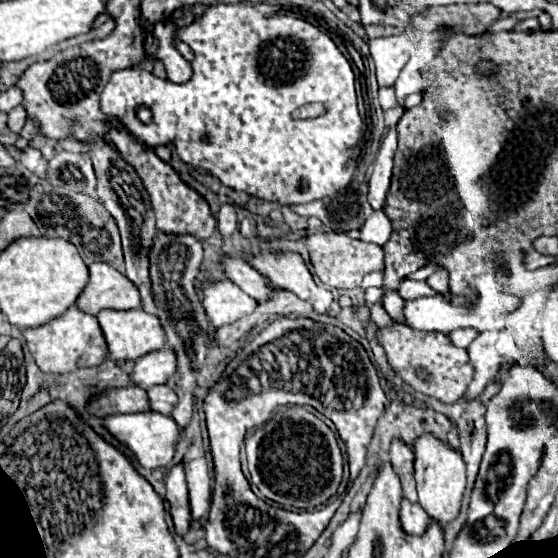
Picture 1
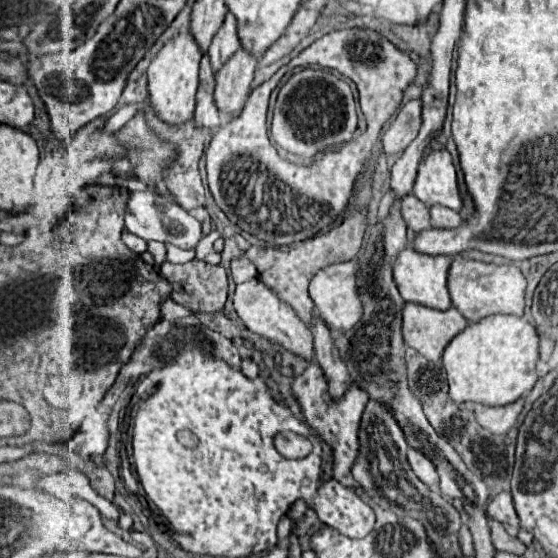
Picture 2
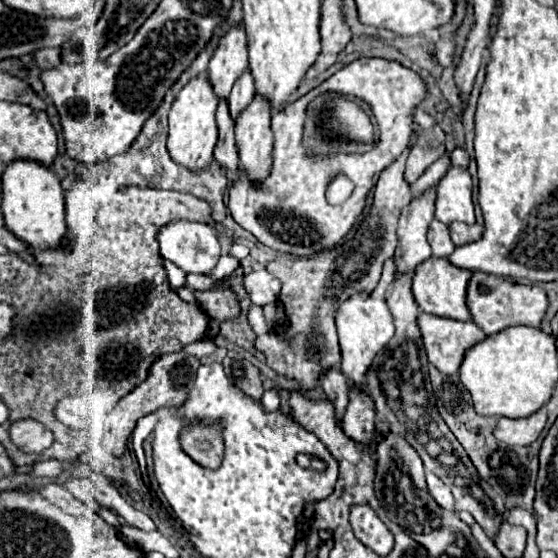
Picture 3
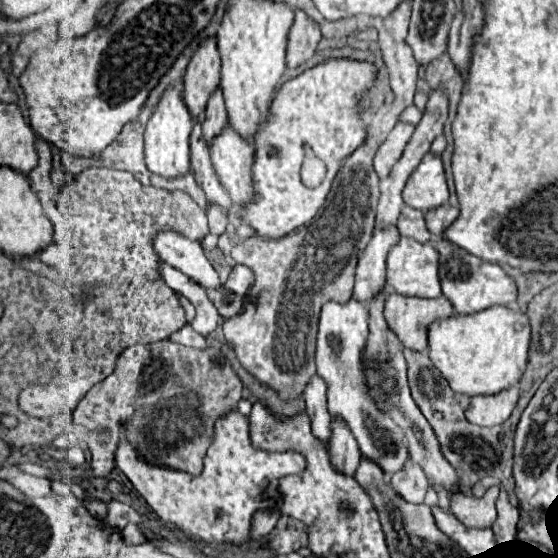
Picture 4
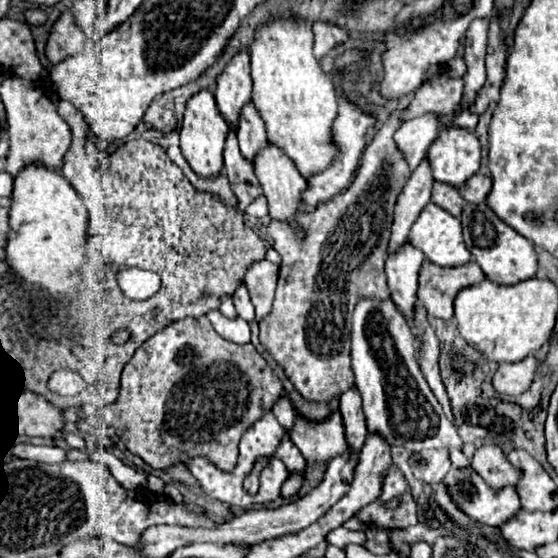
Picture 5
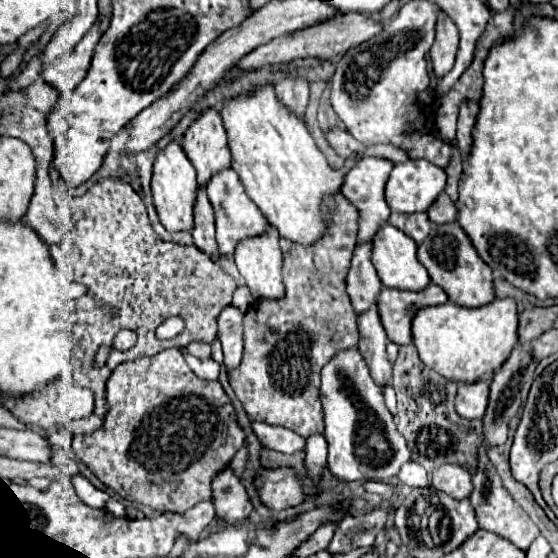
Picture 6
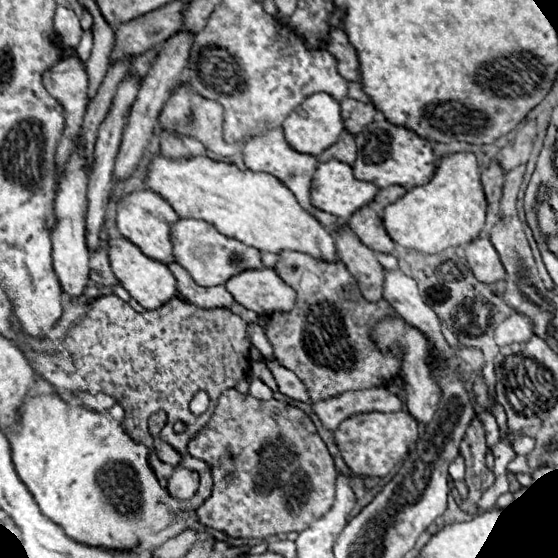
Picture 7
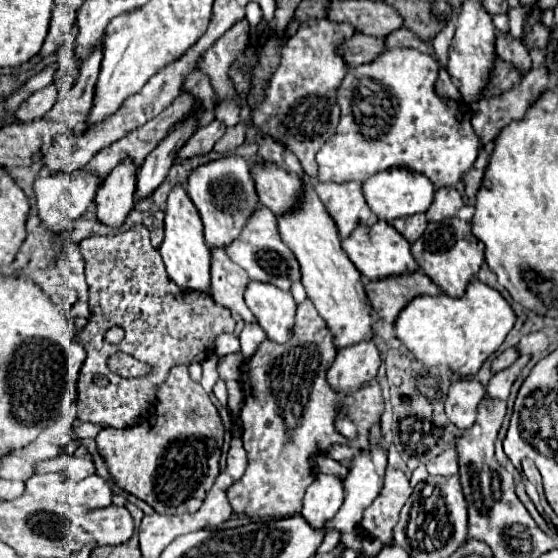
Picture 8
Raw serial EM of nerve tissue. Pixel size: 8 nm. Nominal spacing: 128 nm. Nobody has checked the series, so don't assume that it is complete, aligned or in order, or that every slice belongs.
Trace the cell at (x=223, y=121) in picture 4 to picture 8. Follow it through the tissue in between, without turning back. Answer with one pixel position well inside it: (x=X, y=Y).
(x=259, y=250)

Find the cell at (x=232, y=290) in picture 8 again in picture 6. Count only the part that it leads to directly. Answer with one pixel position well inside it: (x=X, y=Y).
(x=204, y=235)

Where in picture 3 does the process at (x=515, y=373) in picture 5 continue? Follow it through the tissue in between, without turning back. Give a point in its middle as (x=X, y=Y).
(x=513, y=431)

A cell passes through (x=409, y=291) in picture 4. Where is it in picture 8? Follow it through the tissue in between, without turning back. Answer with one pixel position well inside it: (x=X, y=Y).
(x=378, y=251)

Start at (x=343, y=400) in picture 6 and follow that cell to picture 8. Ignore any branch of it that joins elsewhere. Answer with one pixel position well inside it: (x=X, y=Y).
(x=324, y=497)

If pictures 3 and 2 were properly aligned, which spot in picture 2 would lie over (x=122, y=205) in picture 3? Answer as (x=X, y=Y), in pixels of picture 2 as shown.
(x=99, y=189)

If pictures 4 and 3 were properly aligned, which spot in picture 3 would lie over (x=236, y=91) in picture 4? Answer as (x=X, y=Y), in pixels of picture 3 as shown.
(x=260, y=107)

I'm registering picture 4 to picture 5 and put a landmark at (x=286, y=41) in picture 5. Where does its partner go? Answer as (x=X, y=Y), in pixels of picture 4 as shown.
(x=252, y=68)

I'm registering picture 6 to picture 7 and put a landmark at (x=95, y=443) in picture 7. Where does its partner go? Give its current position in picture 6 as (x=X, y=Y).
(x=42, y=320)

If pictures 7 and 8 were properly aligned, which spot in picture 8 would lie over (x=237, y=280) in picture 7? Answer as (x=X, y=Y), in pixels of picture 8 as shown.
(x=253, y=271)

